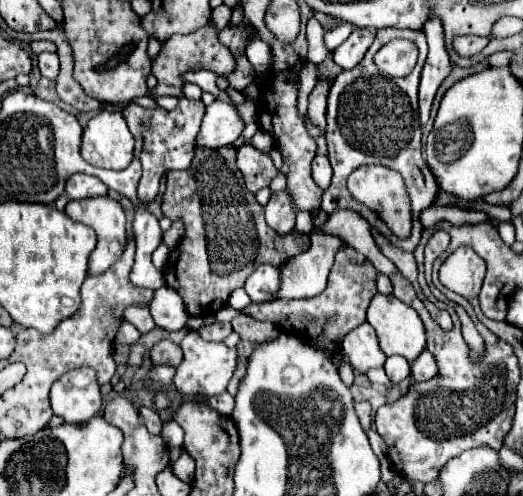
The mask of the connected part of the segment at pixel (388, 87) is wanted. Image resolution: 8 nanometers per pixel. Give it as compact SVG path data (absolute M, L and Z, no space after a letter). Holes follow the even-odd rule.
M383 28L377 30L377 36L367 50L365 58L351 70L343 70L329 90L329 106L327 106L327 148L329 148L329 160L333 166L333 182L323 192L321 210L327 214L335 212L337 208L349 208L359 212L371 228L377 228L393 246L413 252L419 244L423 226L419 222L419 216L425 208L429 208L439 192L437 180L433 174L429 174L429 166L421 156L421 124L419 124L419 106L417 106L417 86L419 86L419 74L423 68L423 62L427 58L427 40L423 32L417 30L401 30L401 28ZM391 38L409 38L417 42L419 46L419 60L411 72L411 78L381 78L377 66L373 64L375 52L389 42ZM363 164L381 164L391 170L397 170L407 184L411 206L413 206L413 232L407 240L395 238L371 210L363 210L351 194L347 194L347 176L363 166Z

